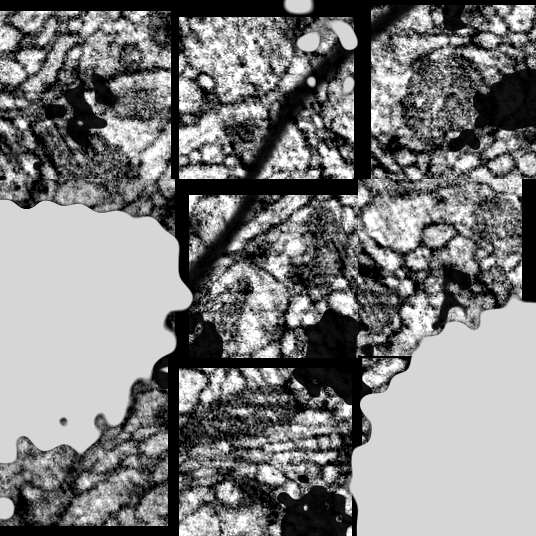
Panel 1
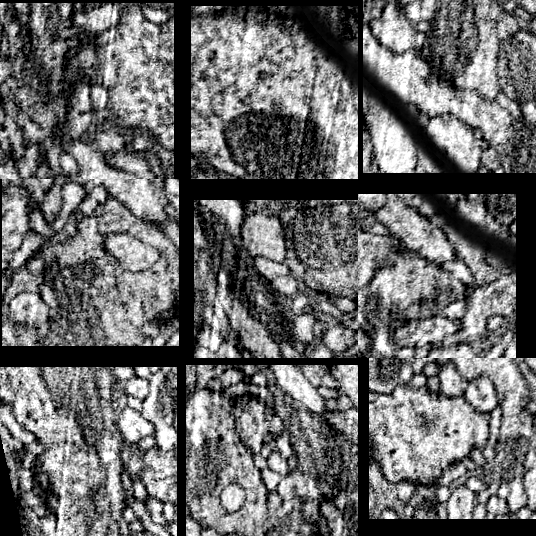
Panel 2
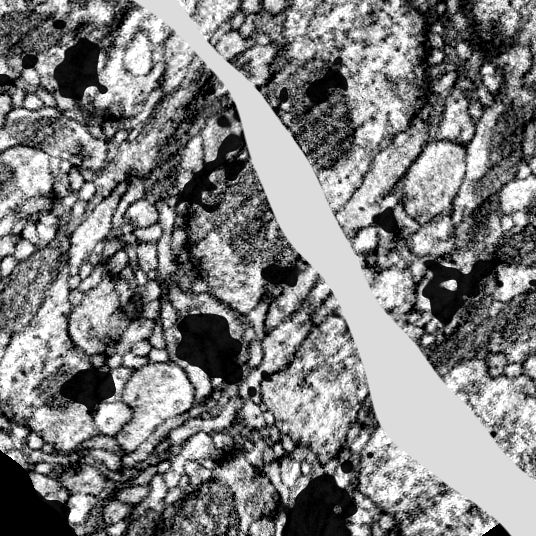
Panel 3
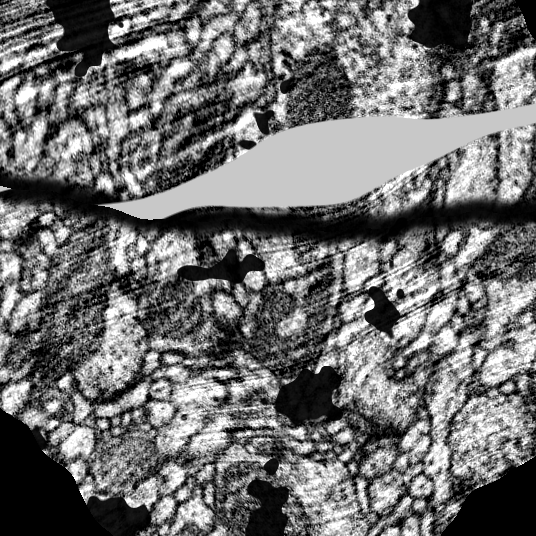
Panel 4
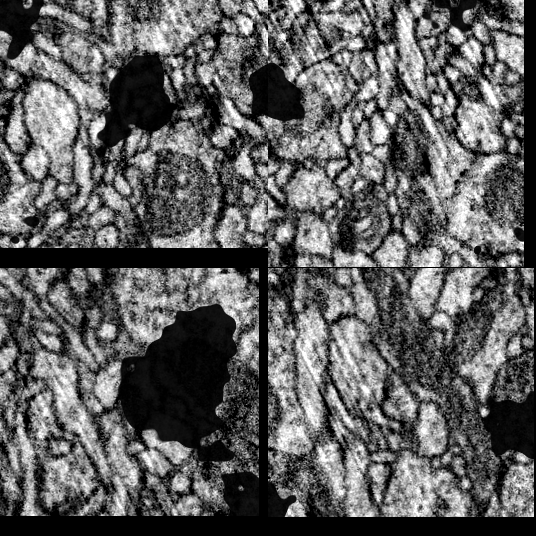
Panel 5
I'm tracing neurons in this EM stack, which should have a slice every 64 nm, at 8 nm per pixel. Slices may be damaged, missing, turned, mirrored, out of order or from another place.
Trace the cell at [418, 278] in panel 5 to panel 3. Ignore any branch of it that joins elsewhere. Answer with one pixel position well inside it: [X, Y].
[518, 194]

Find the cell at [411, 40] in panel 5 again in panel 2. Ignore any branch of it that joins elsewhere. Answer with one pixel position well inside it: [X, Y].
[289, 379]

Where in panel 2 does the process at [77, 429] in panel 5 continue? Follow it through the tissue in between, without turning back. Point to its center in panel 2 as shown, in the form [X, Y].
[127, 180]

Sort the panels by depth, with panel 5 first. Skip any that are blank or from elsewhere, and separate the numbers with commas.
5, 3, 2, 1, 4

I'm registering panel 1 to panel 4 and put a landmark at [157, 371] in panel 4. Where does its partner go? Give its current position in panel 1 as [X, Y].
[414, 276]

